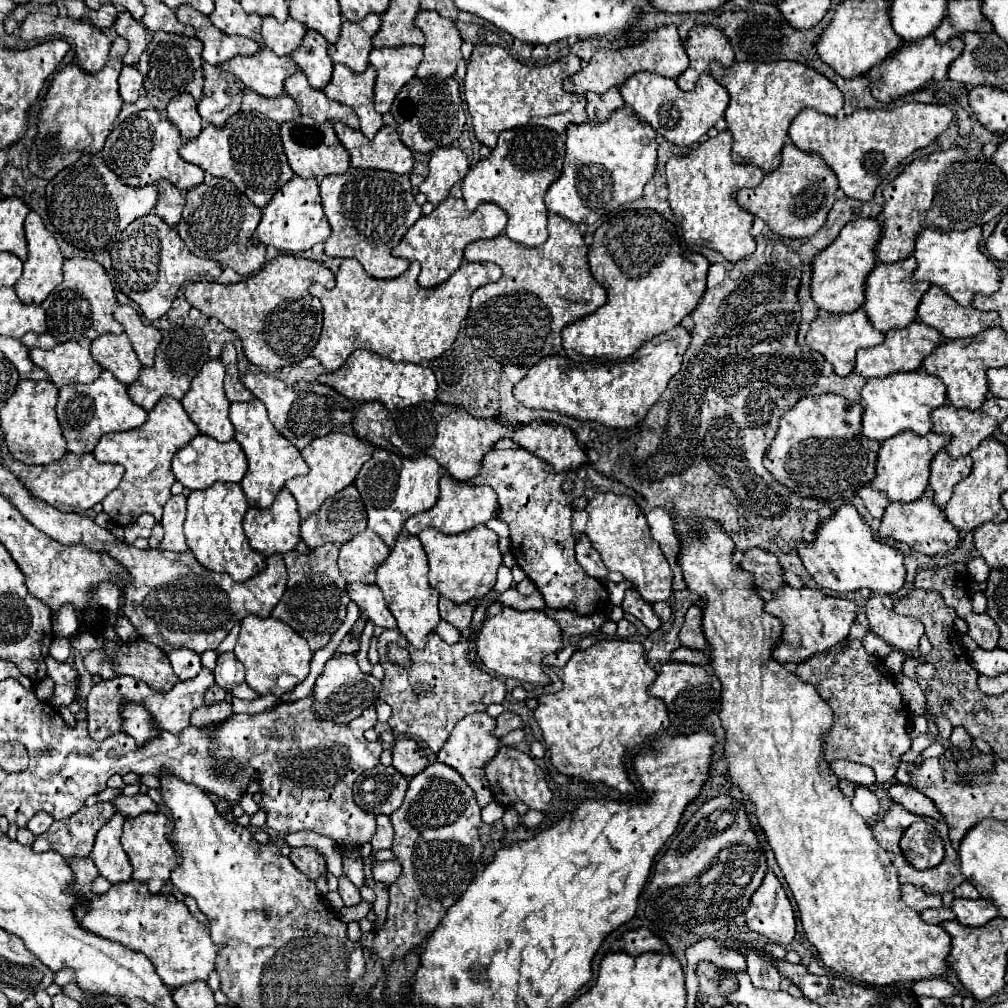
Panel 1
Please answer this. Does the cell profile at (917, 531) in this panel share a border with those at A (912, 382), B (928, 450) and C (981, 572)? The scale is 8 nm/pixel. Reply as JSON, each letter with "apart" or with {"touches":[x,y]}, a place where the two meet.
{"A":"apart","B":{"touches":[910,501]},"C":"apart"}

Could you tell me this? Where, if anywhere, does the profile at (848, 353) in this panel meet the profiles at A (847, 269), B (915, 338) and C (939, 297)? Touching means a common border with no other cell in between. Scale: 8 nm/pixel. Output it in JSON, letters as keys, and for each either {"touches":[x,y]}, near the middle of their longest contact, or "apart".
{"A":{"touches":[838,313]},"B":{"touches":[866,347]},"C":"apart"}

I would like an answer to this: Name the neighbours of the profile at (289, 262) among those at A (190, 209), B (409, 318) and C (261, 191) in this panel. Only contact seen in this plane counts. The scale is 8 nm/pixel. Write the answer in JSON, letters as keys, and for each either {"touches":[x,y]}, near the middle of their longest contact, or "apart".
{"A":{"touches":[255,272]},"B":{"touches":[321,314]},"C":"apart"}

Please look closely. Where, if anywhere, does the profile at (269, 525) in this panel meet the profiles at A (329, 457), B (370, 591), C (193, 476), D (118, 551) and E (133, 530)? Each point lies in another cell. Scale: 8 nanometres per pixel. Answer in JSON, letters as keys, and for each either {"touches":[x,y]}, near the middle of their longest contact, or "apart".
{"A":{"touches":[296,501]},"B":"apart","C":"apart","D":{"touches":[276,553]},"E":"apart"}

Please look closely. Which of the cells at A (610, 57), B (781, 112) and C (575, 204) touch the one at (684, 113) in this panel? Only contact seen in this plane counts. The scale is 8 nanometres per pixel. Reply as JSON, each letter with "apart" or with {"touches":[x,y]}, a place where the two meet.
{"A":{"touches":[651,71]},"B":{"touches":[724,88]},"C":{"touches":[639,118]}}

